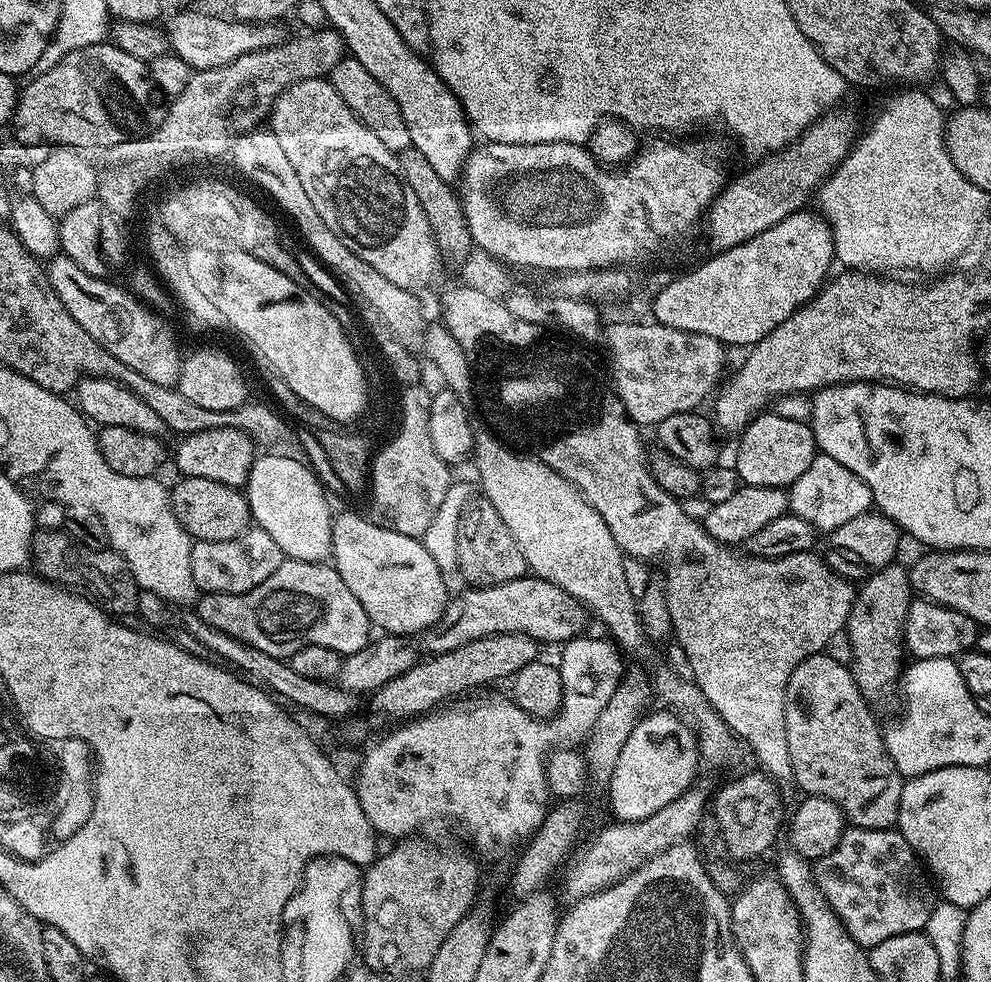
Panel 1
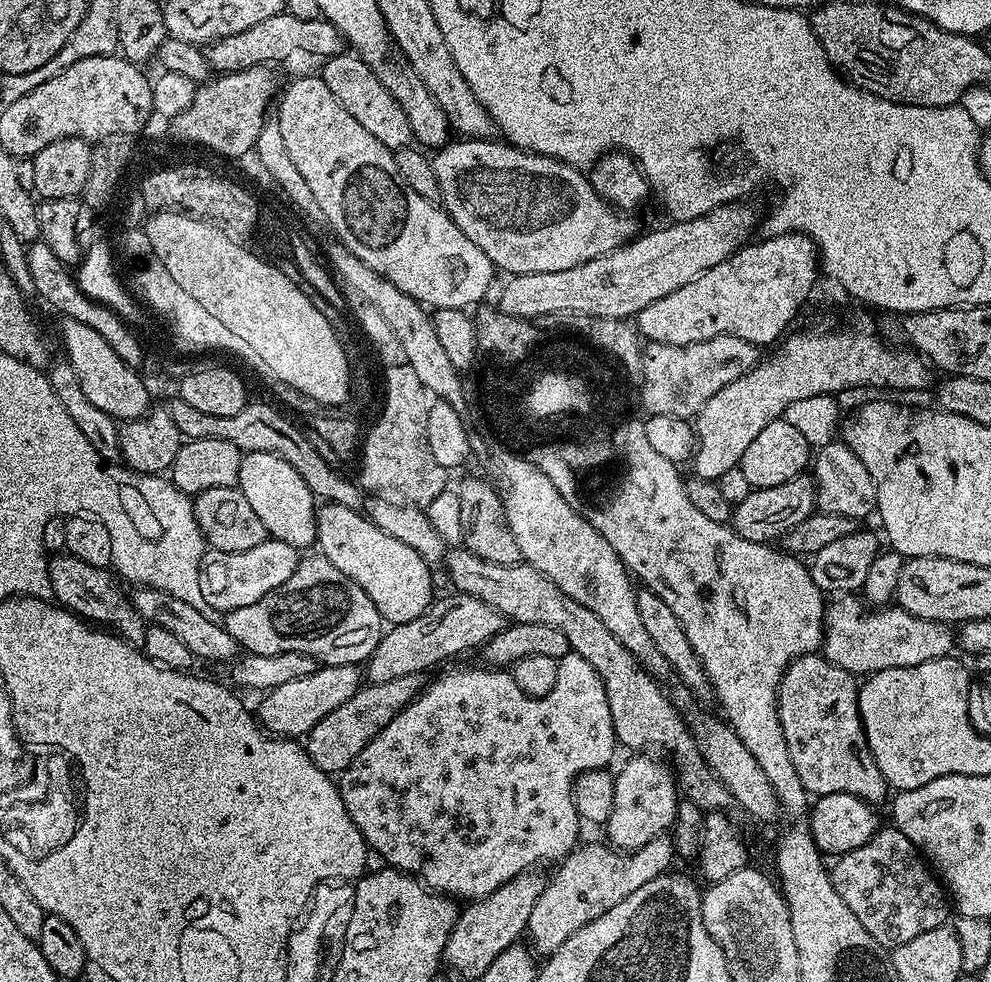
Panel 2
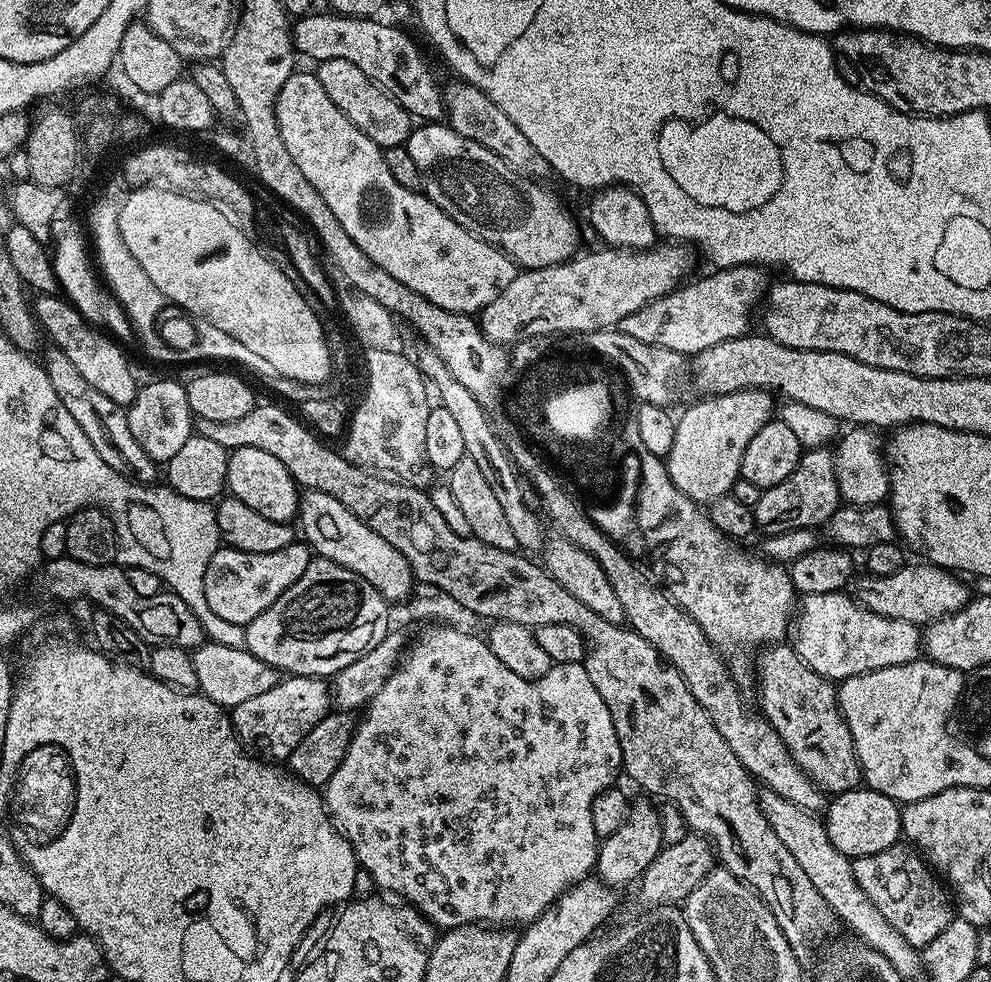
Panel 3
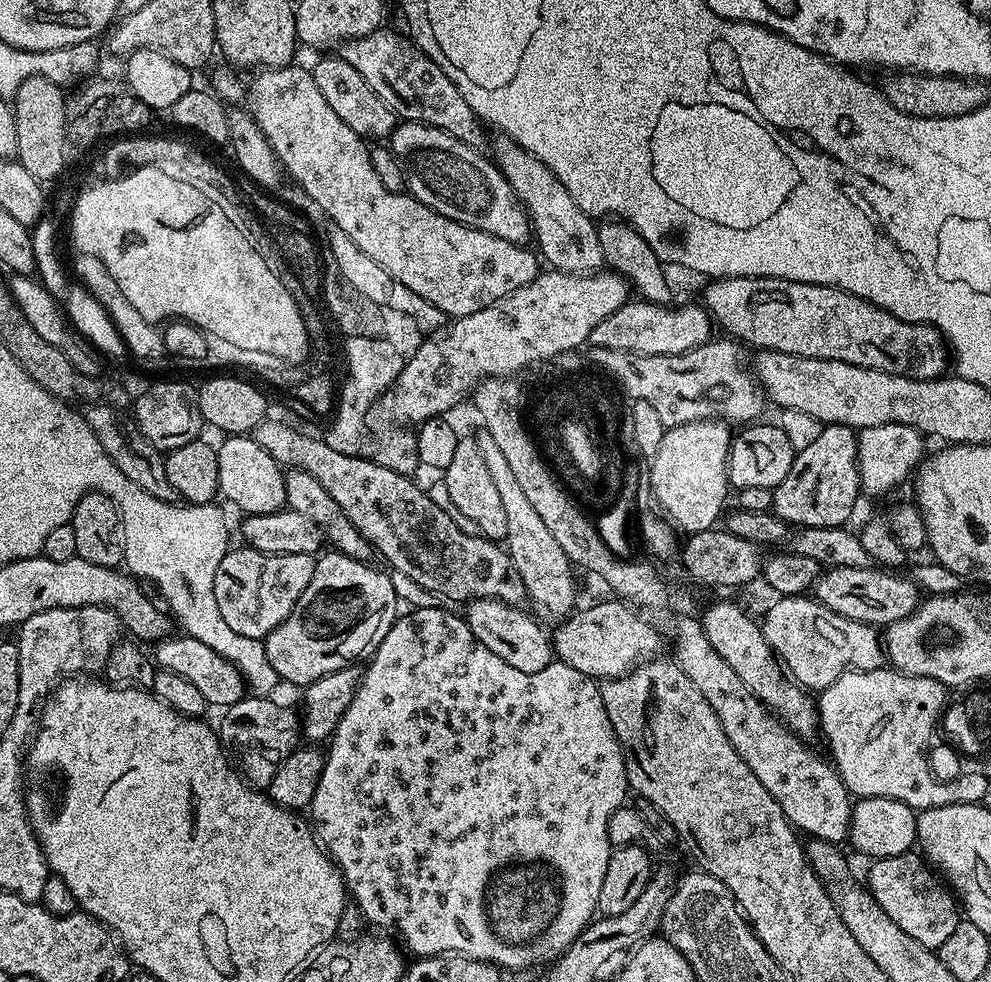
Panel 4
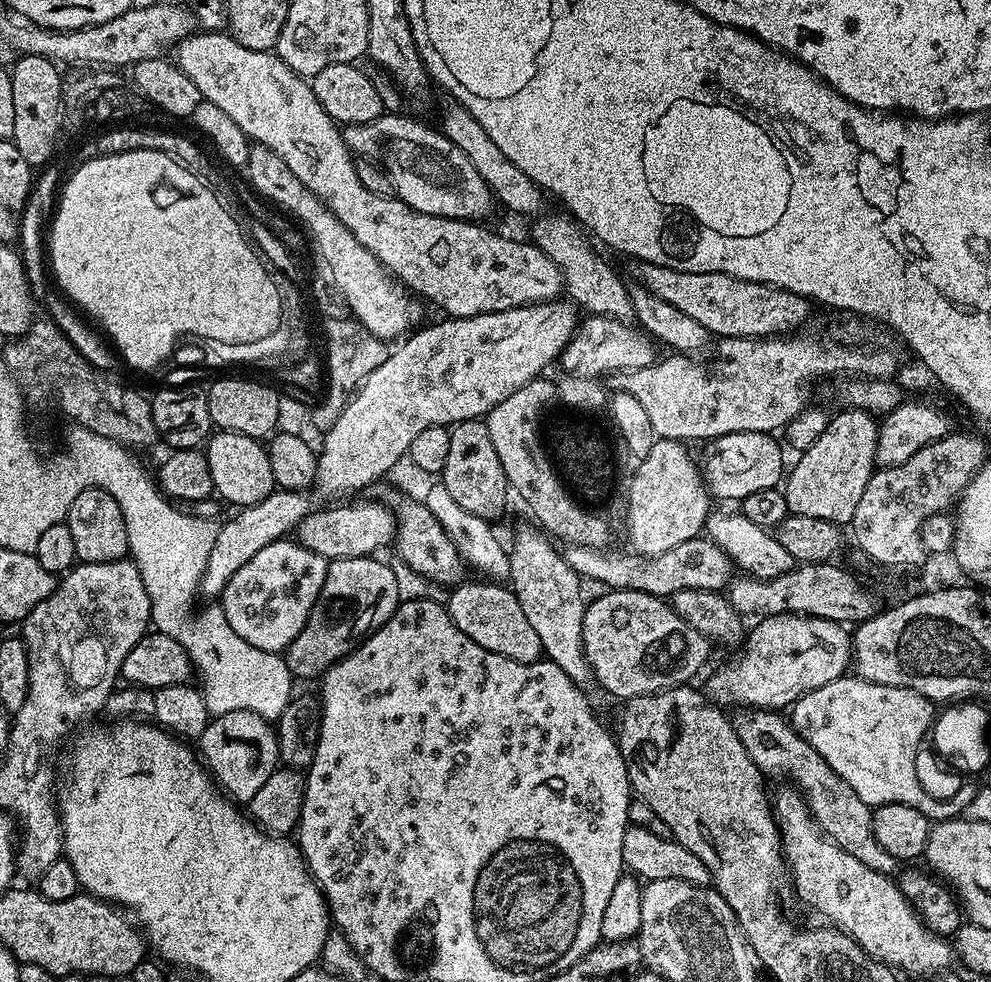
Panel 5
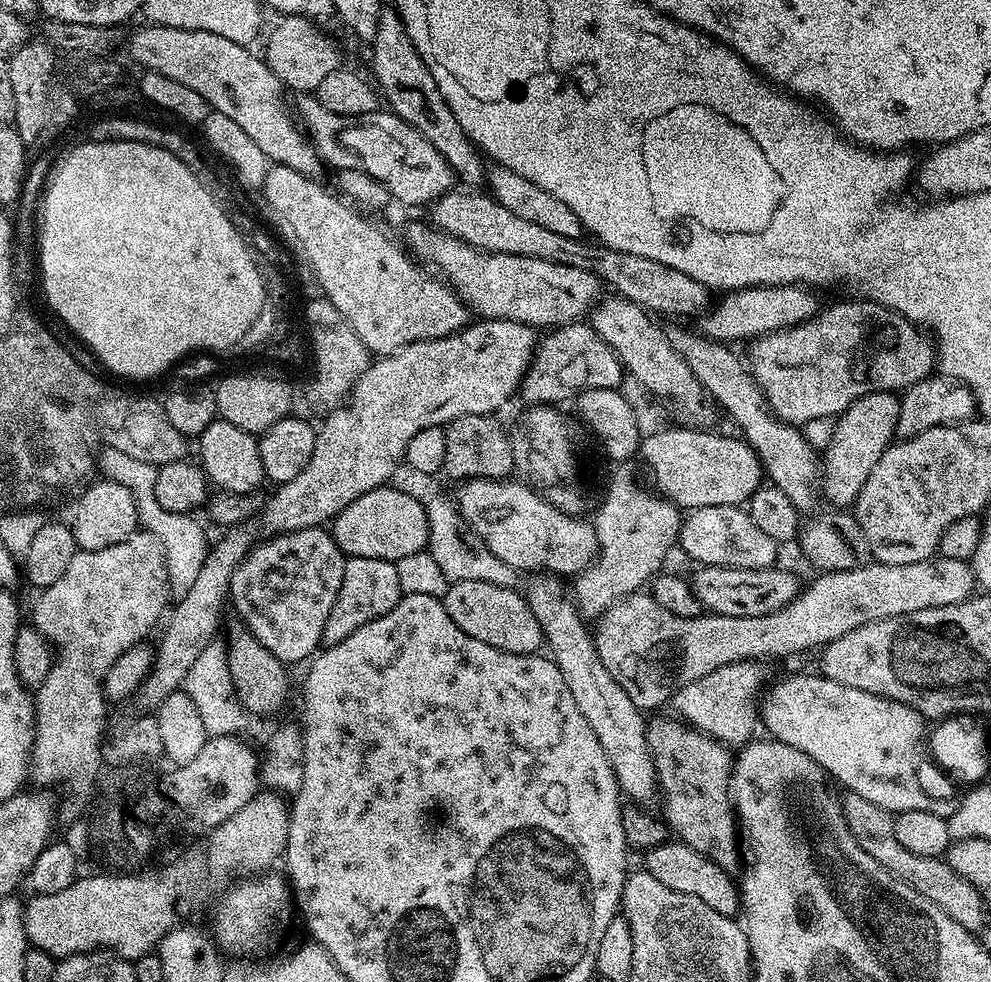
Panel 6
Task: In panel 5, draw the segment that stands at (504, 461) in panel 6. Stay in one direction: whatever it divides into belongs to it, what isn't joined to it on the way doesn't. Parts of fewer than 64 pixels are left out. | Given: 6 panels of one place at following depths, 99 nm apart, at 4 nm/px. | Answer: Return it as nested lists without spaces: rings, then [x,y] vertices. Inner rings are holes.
[[[483,419],[460,420],[451,425],[450,451],[442,473],[442,483],[462,510],[470,510],[470,514],[478,514],[478,518],[489,522],[496,522],[503,514],[510,497],[508,479],[502,470],[502,462],[498,462],[490,430]]]

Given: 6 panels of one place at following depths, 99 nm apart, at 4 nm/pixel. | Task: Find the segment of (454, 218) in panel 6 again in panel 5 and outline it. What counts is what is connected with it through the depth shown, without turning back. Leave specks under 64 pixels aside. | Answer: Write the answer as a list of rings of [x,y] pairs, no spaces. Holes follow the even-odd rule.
[[[643,262],[635,266],[635,279],[643,288],[650,290],[650,294],[658,294],[662,302],[670,302],[670,306],[682,310],[682,314],[694,318],[694,322],[706,326],[708,333],[716,338],[786,336],[801,331],[809,323],[810,302],[805,296],[785,288],[734,278],[725,272],[670,270],[666,266]]]

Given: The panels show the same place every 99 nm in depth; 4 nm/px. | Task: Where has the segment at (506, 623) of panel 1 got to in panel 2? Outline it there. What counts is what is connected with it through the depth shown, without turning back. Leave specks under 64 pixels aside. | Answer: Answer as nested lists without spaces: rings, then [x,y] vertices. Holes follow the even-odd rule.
[[[456,592],[454,598],[455,604],[440,617],[425,614],[410,622],[393,625],[388,630],[390,632],[387,631],[381,637],[366,662],[367,679],[378,684],[394,680],[395,677],[425,673],[426,669],[456,654],[485,645],[486,641],[505,627],[504,617],[488,603],[466,595],[465,592]]]

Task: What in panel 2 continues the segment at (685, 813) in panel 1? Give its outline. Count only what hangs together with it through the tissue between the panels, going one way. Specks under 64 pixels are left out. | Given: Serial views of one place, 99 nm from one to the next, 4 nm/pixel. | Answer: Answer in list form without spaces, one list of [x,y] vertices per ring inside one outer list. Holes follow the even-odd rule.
[[[668,834],[656,836],[646,842],[646,846],[632,852],[617,850],[604,842],[581,843],[573,848],[555,865],[556,873],[547,877],[538,902],[534,902],[526,929],[530,936],[532,934],[531,947],[541,957],[551,956],[558,946],[562,946],[562,942],[566,942],[566,938],[570,938],[570,934],[610,910],[610,906],[618,906],[622,898],[634,894],[638,886],[646,886],[650,878],[658,878],[663,872],[669,871],[673,867],[670,837]]]

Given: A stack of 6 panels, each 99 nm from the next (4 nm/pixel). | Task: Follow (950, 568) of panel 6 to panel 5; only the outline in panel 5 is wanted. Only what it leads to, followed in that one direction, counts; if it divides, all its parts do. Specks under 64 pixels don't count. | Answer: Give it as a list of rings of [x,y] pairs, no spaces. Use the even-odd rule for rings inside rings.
[[[632,589],[608,590],[605,596],[589,603],[582,618],[582,646],[592,667],[595,683],[601,684],[612,696],[621,696],[627,702],[635,696],[652,696],[668,688],[678,688],[692,682],[700,672],[700,667],[708,660],[708,637],[698,634],[694,626],[682,622],[671,603],[659,596]]]

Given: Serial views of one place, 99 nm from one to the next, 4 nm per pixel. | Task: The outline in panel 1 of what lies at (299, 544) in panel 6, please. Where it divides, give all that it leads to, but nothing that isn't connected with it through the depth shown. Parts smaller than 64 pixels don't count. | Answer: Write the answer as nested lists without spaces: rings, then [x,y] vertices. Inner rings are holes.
[[[250,526],[238,538],[226,542],[195,541],[190,550],[190,574],[194,574],[194,582],[201,593],[242,594],[266,582],[285,559],[284,551],[266,530]]]

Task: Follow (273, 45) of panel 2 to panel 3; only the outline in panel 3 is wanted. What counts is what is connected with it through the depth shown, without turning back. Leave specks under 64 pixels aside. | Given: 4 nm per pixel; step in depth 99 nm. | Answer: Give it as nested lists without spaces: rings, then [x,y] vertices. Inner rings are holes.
[[[331,10],[313,11],[307,16],[299,17],[292,24],[292,42],[301,57],[309,56],[312,62],[329,60],[330,58],[343,58],[345,62],[354,62],[366,78],[381,88],[390,98],[394,98],[406,109],[413,118],[420,122],[440,122],[445,119],[444,93],[441,81],[436,81],[430,65],[424,61],[420,48],[400,28],[392,24],[383,24],[380,18],[365,18],[363,16],[341,16]]]

